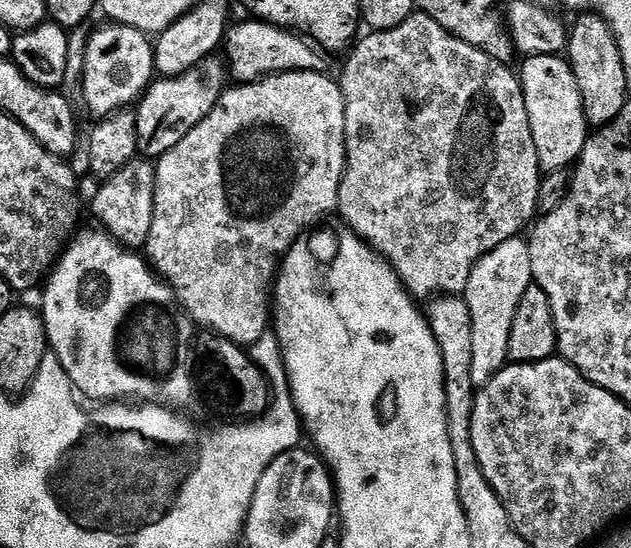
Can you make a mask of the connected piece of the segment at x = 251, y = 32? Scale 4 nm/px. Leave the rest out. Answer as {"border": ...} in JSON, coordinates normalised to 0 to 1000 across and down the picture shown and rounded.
{"border":[[[391,35],[382,44],[369,42],[360,53],[352,82],[361,137],[374,153],[401,153],[406,146],[415,146],[439,131],[477,130],[475,100],[482,95],[483,73],[480,64],[471,62],[455,49],[428,44],[422,36]]]}

